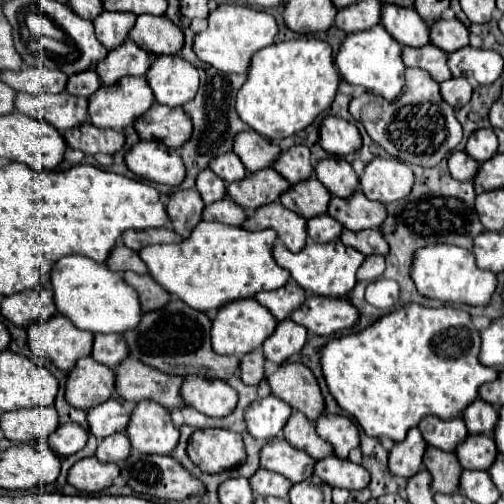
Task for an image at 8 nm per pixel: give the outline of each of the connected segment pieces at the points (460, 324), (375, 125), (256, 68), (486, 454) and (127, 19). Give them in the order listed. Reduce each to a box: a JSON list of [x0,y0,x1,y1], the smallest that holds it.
[[321,304,499,442],[349,68,463,168],[237,38,339,140],[457,436,497,470],[95,12,137,50]]

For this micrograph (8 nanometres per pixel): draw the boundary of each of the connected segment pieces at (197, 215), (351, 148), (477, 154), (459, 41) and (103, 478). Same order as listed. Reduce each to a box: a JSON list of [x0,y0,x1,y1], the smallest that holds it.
[[167,190,205,238],[319,116,361,156],[467,128,497,164],[431,18,469,54],[69,456,119,494]]

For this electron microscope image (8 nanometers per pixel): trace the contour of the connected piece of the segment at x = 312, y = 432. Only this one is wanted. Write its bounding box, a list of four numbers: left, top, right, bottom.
[283,412,333,460]

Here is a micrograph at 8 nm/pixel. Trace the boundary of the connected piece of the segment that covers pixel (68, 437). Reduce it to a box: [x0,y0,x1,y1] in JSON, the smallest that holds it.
[47,424,87,456]

